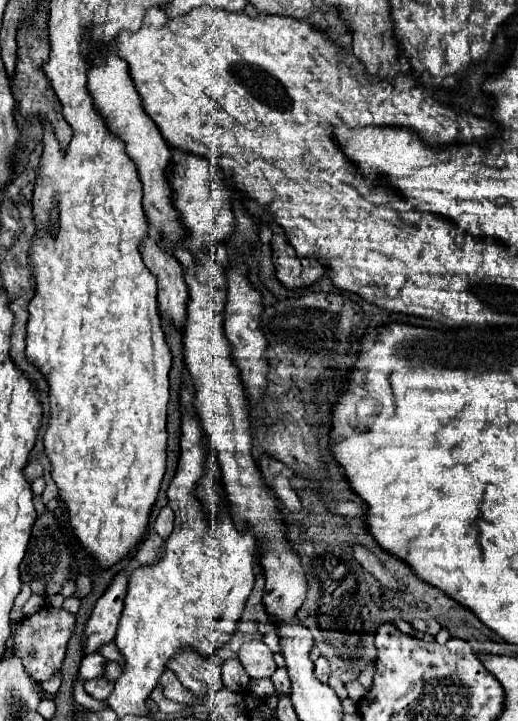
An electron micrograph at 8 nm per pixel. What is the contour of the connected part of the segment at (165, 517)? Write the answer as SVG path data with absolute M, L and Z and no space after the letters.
M165 507L165 509L161 509L161 513L159 513L159 517L157 517L157 521L155 521L155 525L153 525L153 529L155 529L155 533L159 535L159 537L169 537L171 535L171 531L173 531L173 519L175 519L175 513L173 513L173 509L171 507Z

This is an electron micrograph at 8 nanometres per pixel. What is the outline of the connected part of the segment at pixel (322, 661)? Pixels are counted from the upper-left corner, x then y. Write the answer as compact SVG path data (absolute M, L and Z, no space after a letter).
M319 657L319 659L315 661L315 677L317 677L319 681L327 683L327 679L329 679L329 663L327 663L325 657Z

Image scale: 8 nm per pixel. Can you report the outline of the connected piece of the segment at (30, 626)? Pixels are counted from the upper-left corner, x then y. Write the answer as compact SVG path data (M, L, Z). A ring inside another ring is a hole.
M51 605L39 609L35 615L19 621L13 629L13 655L21 657L21 663L25 667L25 671L37 681L43 683L45 679L49 679L57 669L61 669L63 657L65 657L65 649L67 649L67 641L73 633L73 625L75 625L75 615L67 613L65 609L55 609ZM29 649L35 651L35 657L29 657Z

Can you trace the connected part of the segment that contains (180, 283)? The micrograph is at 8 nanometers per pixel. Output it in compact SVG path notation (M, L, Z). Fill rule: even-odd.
M149 233L141 239L141 257L149 271L157 277L159 287L159 311L173 321L177 329L183 329L185 323L185 305L189 299L187 285L183 279L183 269L179 261L169 255L157 243L157 233Z

